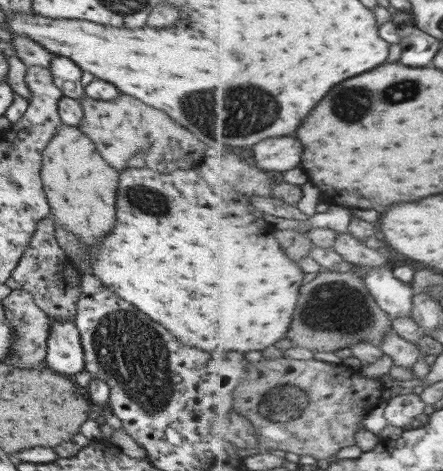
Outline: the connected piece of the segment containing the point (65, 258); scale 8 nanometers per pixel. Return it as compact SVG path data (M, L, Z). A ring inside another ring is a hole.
M52 218L40 219L36 228L11 277L20 284L22 289L33 296L37 308L44 311L50 318L74 321L78 310L76 303L81 291L81 274L69 256L60 248L55 237Z

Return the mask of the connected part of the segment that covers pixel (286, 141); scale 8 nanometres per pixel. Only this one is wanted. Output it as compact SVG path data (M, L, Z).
M292 136L263 140L252 149L252 154L260 169L284 174L302 164L304 144Z

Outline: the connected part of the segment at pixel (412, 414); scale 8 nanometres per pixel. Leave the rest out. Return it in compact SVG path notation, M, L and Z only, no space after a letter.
M415 393L399 395L388 402L385 416L388 422L400 428L410 428L411 422L422 414L426 408L426 402Z

